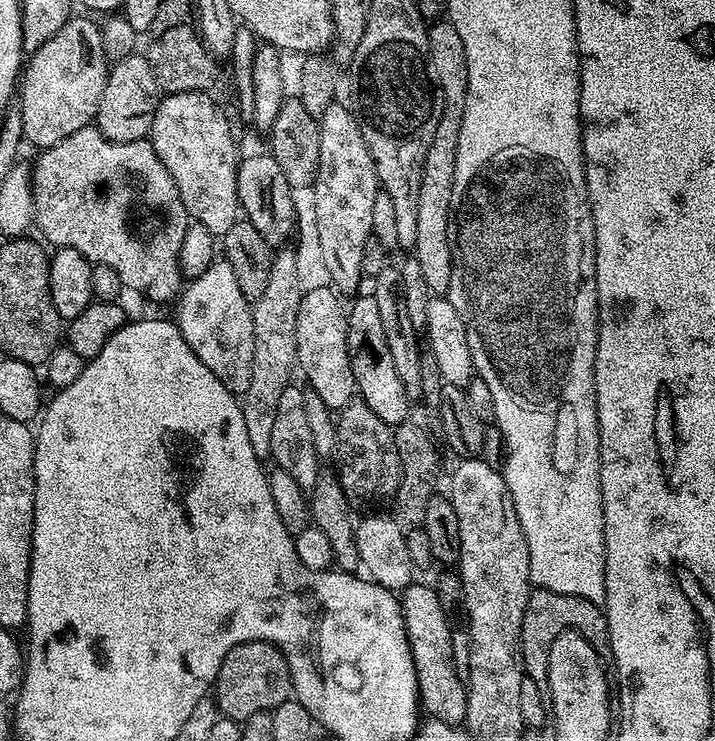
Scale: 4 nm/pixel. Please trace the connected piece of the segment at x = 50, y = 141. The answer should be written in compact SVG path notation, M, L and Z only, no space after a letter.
M73 15L62 26L62 30L58 30L58 34L54 34L54 38L50 38L50 42L42 42L42 46L35 48L27 57L26 65L19 77L18 111L22 114L24 140L32 143L36 150L49 148L70 138L70 134L89 127L96 119L102 90L108 81L110 61L104 54L102 34L100 33L101 25L87 20L87 18L92 19L87 15L84 16Z

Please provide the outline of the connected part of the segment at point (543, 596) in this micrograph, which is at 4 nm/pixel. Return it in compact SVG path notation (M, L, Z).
M545 588L529 591L520 631L520 653L525 665L546 665L550 658L551 644L566 631L574 631L578 635L584 636L586 642L592 644L601 660L611 661L610 630L608 629L608 619L604 617L604 609L601 605L591 604L589 600L570 594L554 594Z

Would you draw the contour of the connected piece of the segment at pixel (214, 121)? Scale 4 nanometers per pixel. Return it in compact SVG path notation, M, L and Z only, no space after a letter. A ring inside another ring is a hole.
M207 92L167 93L154 114L150 143L162 158L162 166L170 170L189 217L222 238L241 215L236 181L238 147L214 100Z

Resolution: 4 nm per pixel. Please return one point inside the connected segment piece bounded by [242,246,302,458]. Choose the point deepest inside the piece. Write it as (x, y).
(275, 315)

